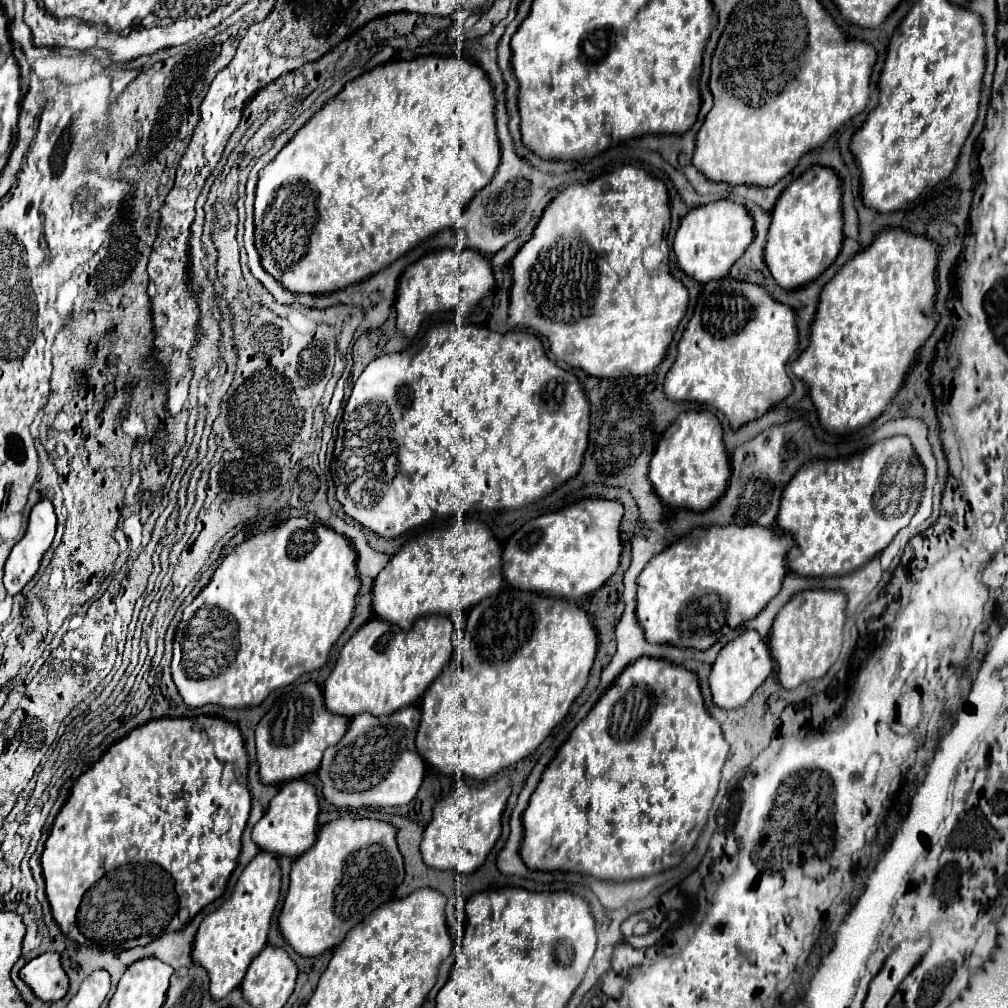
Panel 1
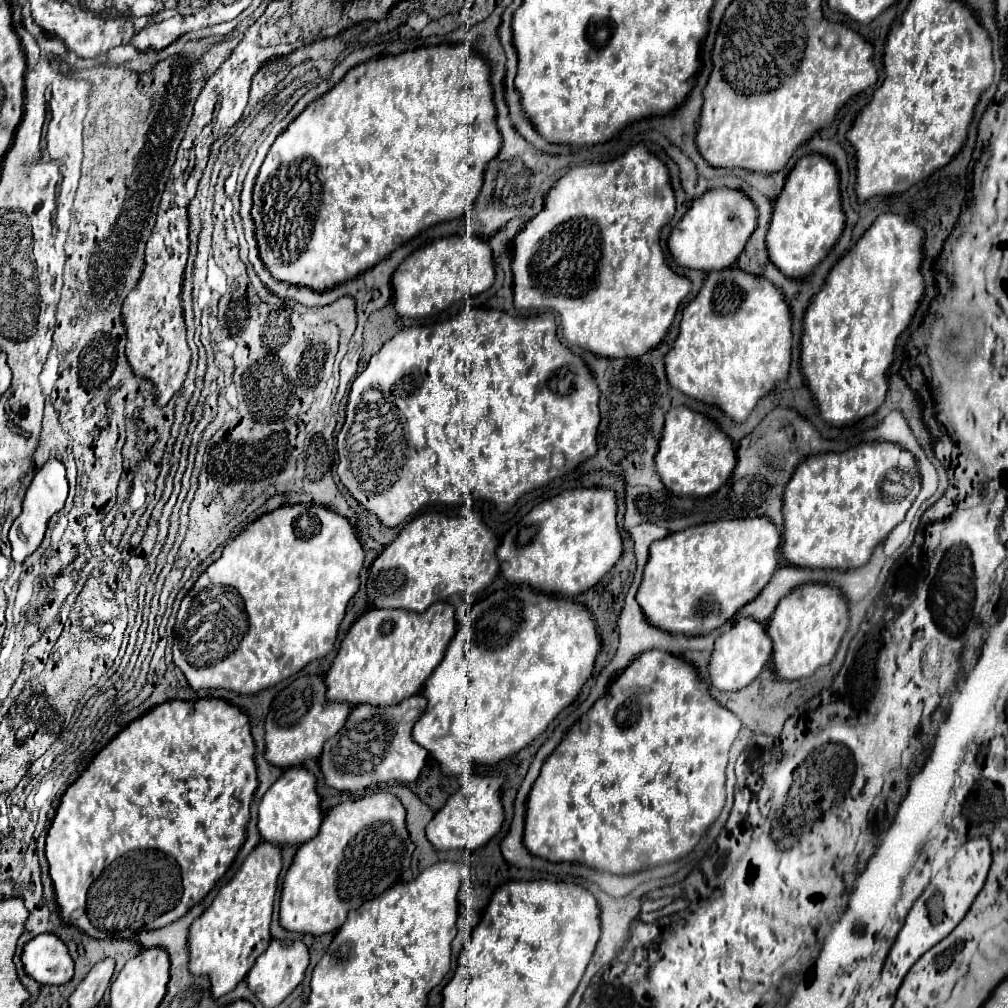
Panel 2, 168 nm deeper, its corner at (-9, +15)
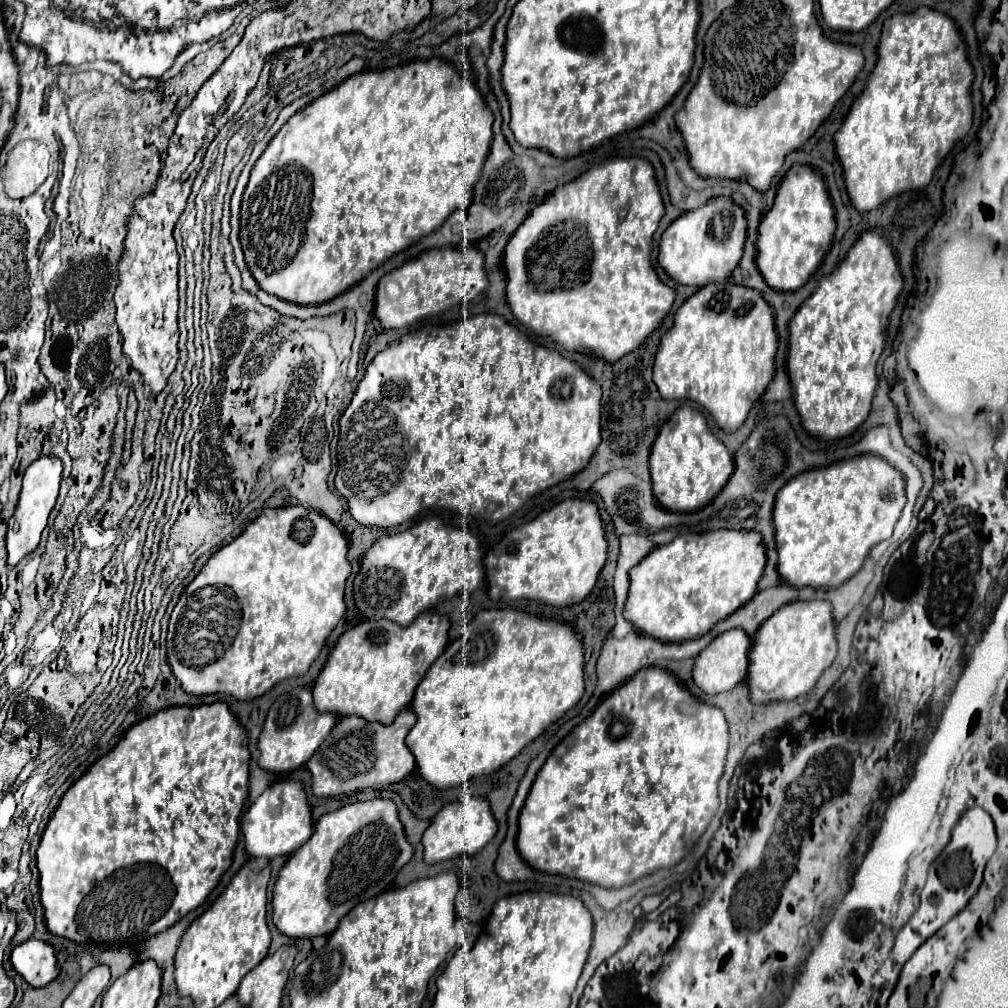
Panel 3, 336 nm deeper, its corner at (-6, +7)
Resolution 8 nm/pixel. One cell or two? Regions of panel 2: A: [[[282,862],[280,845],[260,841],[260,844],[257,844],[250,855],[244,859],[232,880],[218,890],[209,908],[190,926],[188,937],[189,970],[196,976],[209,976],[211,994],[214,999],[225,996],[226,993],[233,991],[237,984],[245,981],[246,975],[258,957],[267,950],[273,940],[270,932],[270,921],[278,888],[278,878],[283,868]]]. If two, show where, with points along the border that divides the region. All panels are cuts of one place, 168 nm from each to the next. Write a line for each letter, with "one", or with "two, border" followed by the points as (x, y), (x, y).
A: one

